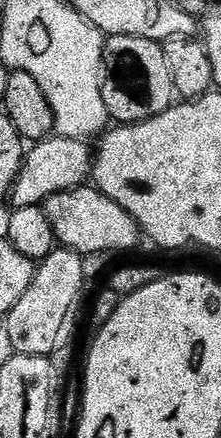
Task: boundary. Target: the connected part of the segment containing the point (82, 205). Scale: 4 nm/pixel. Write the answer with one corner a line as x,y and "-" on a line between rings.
93,185
77,186
74,190
56,192
47,198
44,209
48,224
52,224
57,245
77,254
114,254
117,250
130,250
140,239
138,222
116,200
104,196

